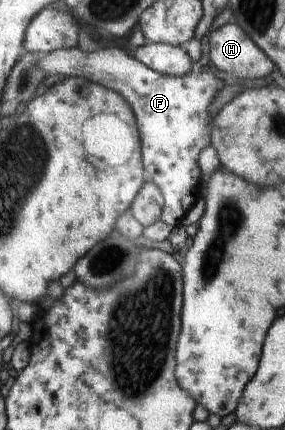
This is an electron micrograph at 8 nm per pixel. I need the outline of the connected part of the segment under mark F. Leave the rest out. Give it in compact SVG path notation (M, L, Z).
M78 48L55 50L38 56L38 66L48 75L83 75L85 79L119 91L119 95L127 99L141 133L145 179L155 182L164 197L160 220L173 227L181 224L185 213L204 197L205 183L198 155L211 143L210 107L215 96L226 85L224 81L206 69L194 69L184 76L162 74L136 60L131 53L109 48L99 48L93 52Z

